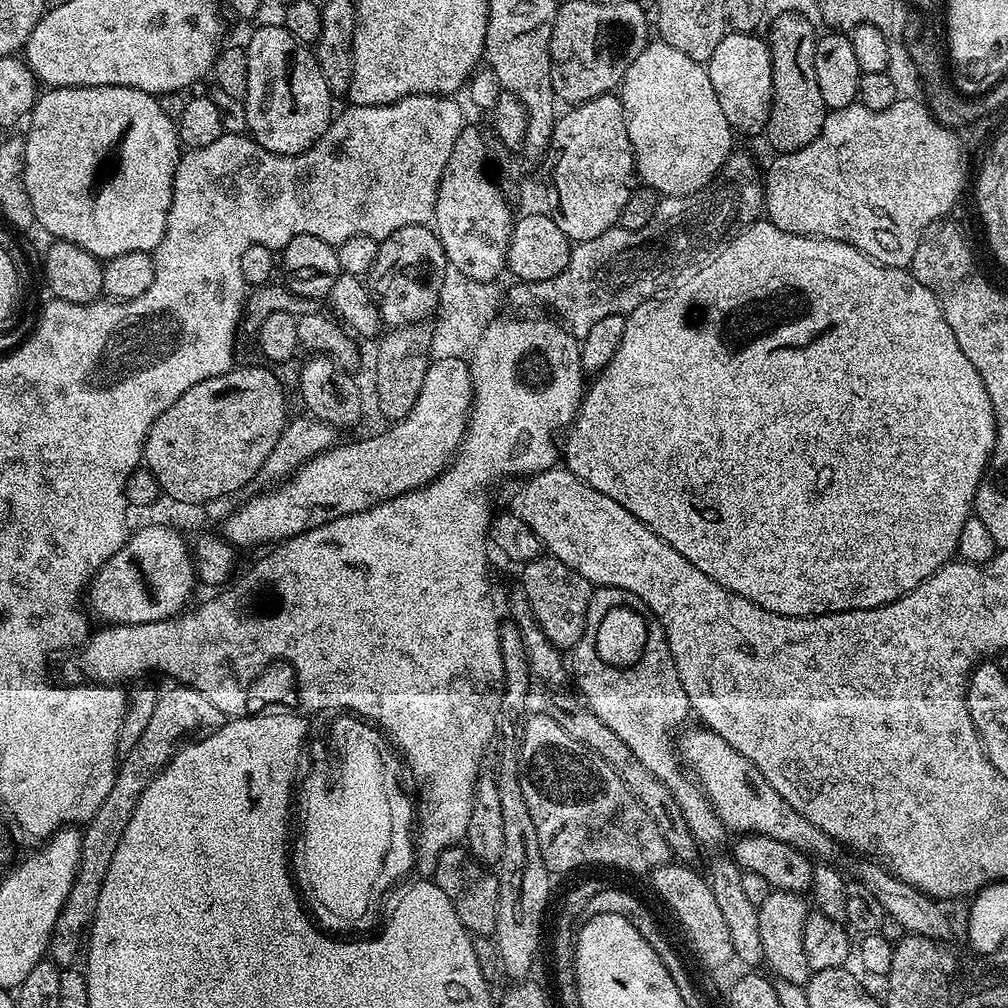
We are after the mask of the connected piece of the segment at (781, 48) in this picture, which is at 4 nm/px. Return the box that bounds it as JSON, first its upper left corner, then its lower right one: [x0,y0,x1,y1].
[766,13,830,153]

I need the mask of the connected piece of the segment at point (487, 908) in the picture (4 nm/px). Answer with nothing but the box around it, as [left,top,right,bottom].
[435,847,500,936]

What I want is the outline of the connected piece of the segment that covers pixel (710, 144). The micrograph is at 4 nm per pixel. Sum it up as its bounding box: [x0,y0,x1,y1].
[618,42,732,197]

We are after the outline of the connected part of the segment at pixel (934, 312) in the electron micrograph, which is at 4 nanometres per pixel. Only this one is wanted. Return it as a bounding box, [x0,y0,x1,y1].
[562,218,996,616]

